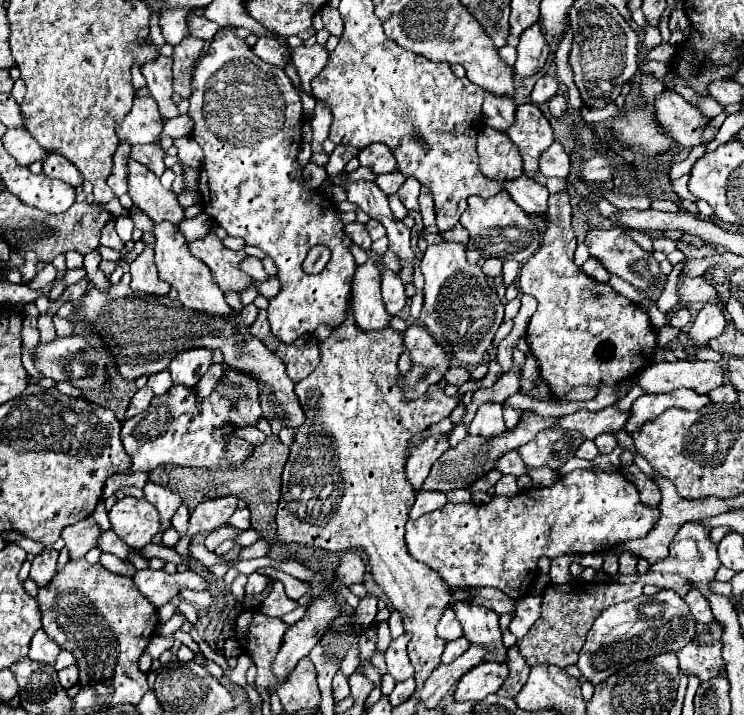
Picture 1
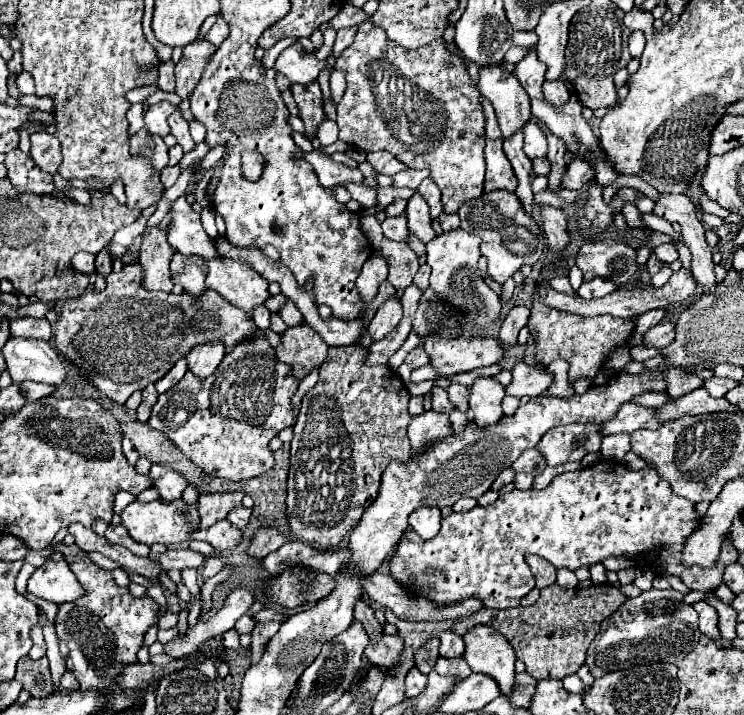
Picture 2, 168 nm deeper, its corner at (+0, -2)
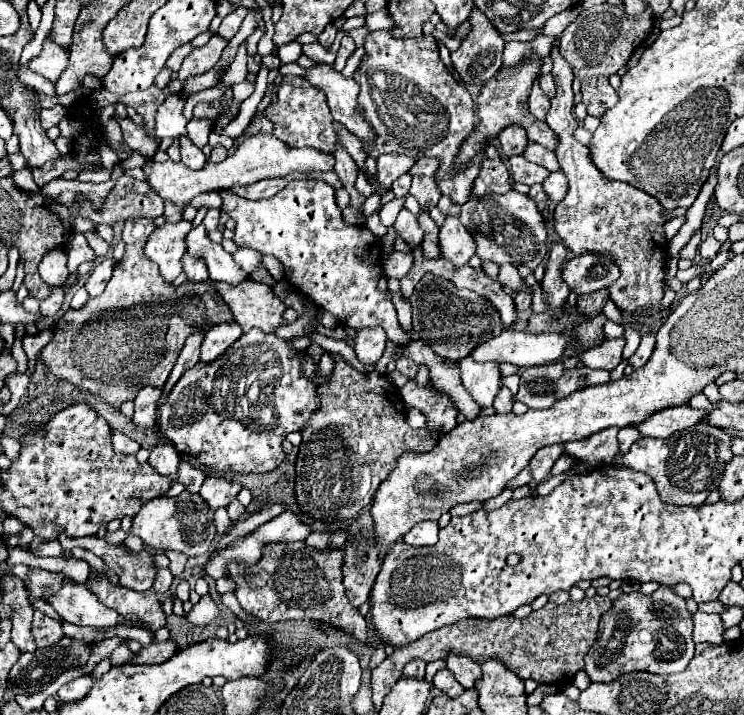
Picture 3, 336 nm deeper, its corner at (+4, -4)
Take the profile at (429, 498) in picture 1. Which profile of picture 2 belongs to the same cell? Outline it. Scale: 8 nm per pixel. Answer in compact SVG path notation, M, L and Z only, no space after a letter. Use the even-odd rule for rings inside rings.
M417 508L409 516L409 526L421 536L421 538L433 538L439 532L441 522L441 510L439 508Z

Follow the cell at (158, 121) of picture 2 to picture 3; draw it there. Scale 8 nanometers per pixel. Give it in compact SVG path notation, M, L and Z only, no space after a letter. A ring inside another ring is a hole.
M173 92L157 110L157 124L155 124L155 136L157 138L181 138L187 136L187 118L183 116L185 108L185 92Z

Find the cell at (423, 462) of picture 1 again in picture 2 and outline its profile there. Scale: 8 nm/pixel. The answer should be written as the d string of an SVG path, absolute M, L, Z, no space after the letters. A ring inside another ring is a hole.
M423 412L415 416L409 424L407 436L411 442L411 456L417 456L417 452L431 442L437 442L437 438L445 438L451 434L451 422L449 416L439 412Z

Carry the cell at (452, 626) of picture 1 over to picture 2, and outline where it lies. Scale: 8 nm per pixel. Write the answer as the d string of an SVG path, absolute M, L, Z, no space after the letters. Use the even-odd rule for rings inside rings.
M441 632L441 646L439 646L439 654L441 656L461 656L465 650L463 638L457 636L457 632Z

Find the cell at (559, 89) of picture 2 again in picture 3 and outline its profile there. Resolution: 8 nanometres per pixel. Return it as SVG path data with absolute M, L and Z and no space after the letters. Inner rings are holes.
M541 74L539 76L539 86L541 86L541 90L549 96L549 98L553 98L555 96L555 82L553 82L553 74Z

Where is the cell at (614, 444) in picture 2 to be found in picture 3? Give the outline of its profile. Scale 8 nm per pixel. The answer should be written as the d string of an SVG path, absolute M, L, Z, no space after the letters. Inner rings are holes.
M635 426L621 428L621 430L619 430L619 448L621 448L621 452L627 452L629 446L631 446L633 442L637 442L639 438L641 438L641 434L639 434L639 430L637 430Z

